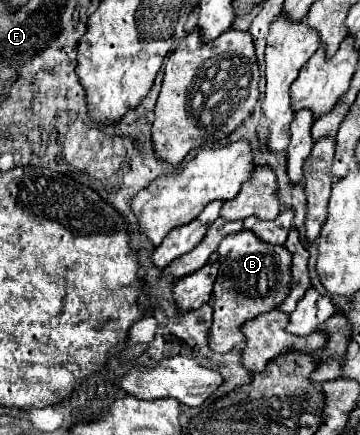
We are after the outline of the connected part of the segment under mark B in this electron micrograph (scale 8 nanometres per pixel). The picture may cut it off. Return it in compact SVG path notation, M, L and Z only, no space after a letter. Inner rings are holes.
M297 228L289 232L285 246L271 246L259 242L259 238L251 234L251 230L229 234L221 242L217 250L217 258L219 258L219 274L213 288L213 326L209 330L209 346L213 352L223 354L233 348L241 348L245 342L245 336L241 332L243 322L253 320L255 316L269 312L273 308L291 314L297 302L303 298L303 294L311 288L309 270L307 270L309 252L301 244ZM289 252L293 254L293 266ZM291 272L293 272L293 282L291 282Z

